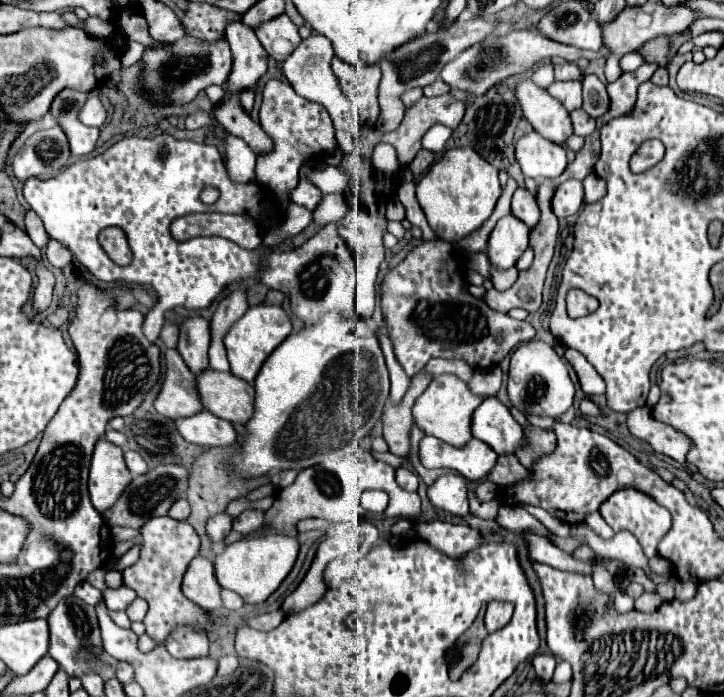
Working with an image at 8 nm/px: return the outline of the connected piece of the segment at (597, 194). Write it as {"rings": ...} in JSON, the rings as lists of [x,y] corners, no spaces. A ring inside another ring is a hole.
{"rings":[[[592,172],[583,180],[584,202],[586,204],[596,202],[605,196],[607,192],[606,182]]]}

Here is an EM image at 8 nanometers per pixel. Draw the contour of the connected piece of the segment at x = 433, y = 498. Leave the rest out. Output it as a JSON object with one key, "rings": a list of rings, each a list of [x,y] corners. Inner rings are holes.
{"rings":[[[443,474],[431,486],[427,486],[429,502],[445,512],[467,516],[469,514],[469,500],[467,500],[467,486],[465,480],[457,474]]]}

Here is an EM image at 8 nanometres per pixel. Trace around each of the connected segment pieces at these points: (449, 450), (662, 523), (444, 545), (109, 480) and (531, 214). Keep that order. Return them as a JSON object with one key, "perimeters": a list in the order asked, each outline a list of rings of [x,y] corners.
{"perimeters":[[[[423,436],[419,442],[419,460],[425,468],[451,468],[469,480],[479,480],[495,466],[497,454],[477,438],[455,448],[433,436]]],[[[617,490],[615,494],[605,500],[605,506],[601,506],[601,516],[611,526],[617,526],[619,530],[629,530],[639,540],[644,554],[649,558],[657,555],[657,546],[661,538],[671,528],[671,514],[667,508],[659,506],[651,496],[639,492],[639,490]]],[[[419,520],[419,538],[431,540],[431,546],[445,550],[449,556],[459,558],[481,544],[477,530],[467,524],[451,524],[441,520]]],[[[107,428],[105,438],[109,442],[99,440],[93,450],[88,478],[90,499],[99,512],[111,508],[132,480],[129,468],[125,468],[123,462],[123,450],[119,448],[125,446],[125,434]]],[[[517,188],[511,200],[511,214],[521,220],[523,224],[527,224],[531,228],[531,224],[537,224],[539,218],[539,208],[535,204],[535,196],[529,194],[523,188]]]]}

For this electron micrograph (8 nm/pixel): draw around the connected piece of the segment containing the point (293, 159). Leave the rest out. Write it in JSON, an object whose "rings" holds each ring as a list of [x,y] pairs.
{"rings":[[[269,80],[263,88],[263,102],[259,112],[259,124],[263,130],[273,138],[275,148],[273,152],[257,158],[257,182],[271,186],[275,192],[291,192],[297,186],[297,174],[305,158],[324,153],[335,148],[335,132],[329,114],[321,104],[309,102],[293,92],[287,82]]]}

